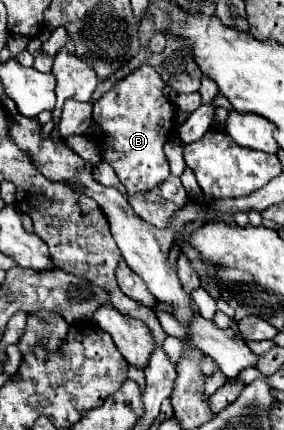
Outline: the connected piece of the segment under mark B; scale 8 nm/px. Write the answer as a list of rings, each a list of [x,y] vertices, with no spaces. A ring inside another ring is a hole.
[[[142,65],[94,103],[92,117],[100,123],[102,133],[98,137],[98,145],[102,157],[108,165],[112,165],[128,195],[154,189],[170,175],[162,145],[174,135],[176,125],[174,109],[162,95],[164,87],[166,85],[160,81],[160,75],[150,65]]]

